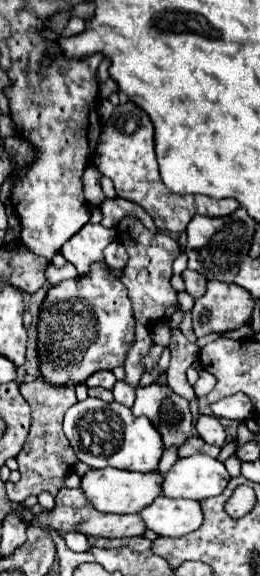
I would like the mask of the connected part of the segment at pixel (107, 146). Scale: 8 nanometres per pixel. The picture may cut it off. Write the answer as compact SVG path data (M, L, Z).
M123 102L115 108L111 118L105 122L97 150L95 150L95 166L99 172L113 180L115 192L123 200L131 200L139 206L143 206L155 226L165 232L185 232L187 224L195 214L211 216L211 218L223 218L233 214L239 208L239 202L233 198L215 200L209 196L181 196L173 194L163 180L159 178L159 168L155 160L155 144L153 144L153 124L151 118L133 102Z

